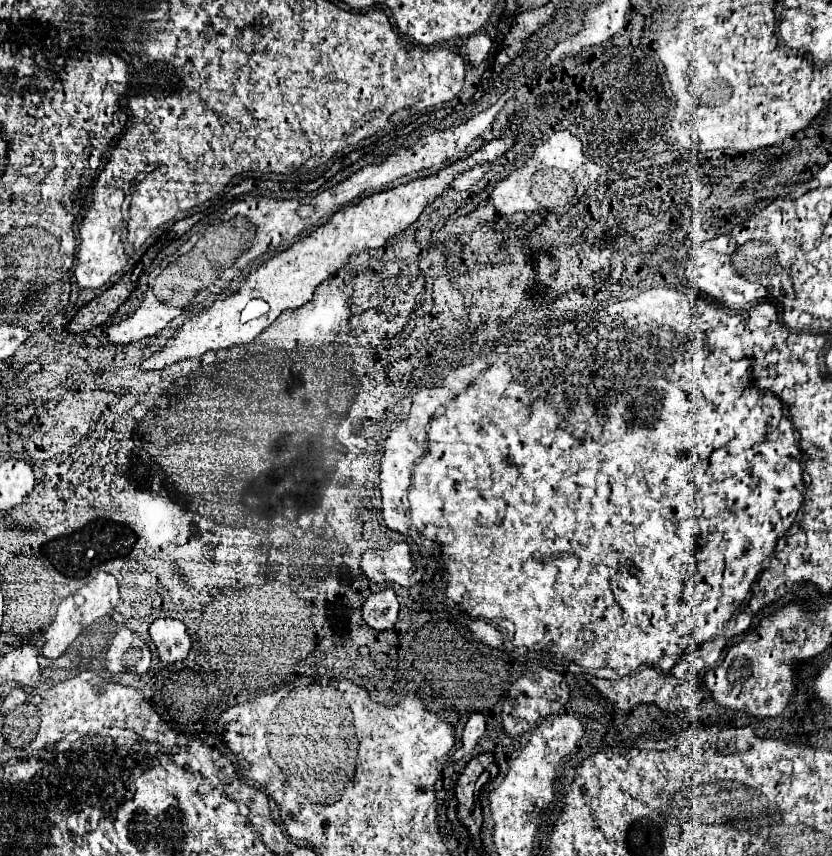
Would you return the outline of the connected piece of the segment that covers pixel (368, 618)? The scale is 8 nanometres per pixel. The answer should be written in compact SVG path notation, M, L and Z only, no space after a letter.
M392 588L374 592L362 606L364 622L374 630L388 630L396 624L400 612L398 596Z

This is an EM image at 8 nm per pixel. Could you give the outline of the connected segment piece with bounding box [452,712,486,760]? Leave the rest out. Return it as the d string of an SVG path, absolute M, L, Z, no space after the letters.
M472 714L470 718L468 718L468 722L466 722L466 726L464 726L464 734L462 734L462 748L460 750L456 750L456 754L452 756L454 760L460 760L462 756L466 756L468 752L472 752L474 750L474 746L478 744L478 740L480 740L480 736L484 734L484 730L486 730L486 720L484 720L484 716L482 714Z

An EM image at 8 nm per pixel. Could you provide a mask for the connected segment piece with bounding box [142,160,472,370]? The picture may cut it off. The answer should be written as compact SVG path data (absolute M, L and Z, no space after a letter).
M468 160L454 162L452 166L440 170L436 176L414 180L408 184L402 184L392 190L376 192L368 198L364 198L358 206L346 206L338 210L326 224L316 228L308 238L296 242L292 248L276 254L272 260L268 260L264 266L260 266L256 272L252 272L242 286L228 298L214 302L208 310L204 310L200 316L186 322L178 334L164 346L162 352L152 356L142 364L144 370L160 370L176 360L202 356L208 350L220 350L230 348L236 344L248 344L252 342L260 332L264 332L284 310L300 308L312 298L314 288L338 272L346 264L346 260L362 250L370 248L382 248L386 246L394 236L402 234L408 226L412 226L422 210L434 202L438 196L442 196L454 182L454 178L466 170L470 170Z

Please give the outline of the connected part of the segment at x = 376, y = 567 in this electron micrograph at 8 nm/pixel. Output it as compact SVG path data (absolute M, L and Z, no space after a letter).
M398 542L390 548L368 550L362 556L362 570L372 582L396 582L400 586L414 586L420 578L416 574L416 560L410 554L408 542Z

